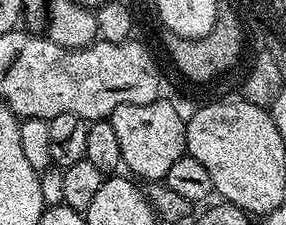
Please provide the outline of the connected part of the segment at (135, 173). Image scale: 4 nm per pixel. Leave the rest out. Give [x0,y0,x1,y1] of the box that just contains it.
[109,98,187,182]

